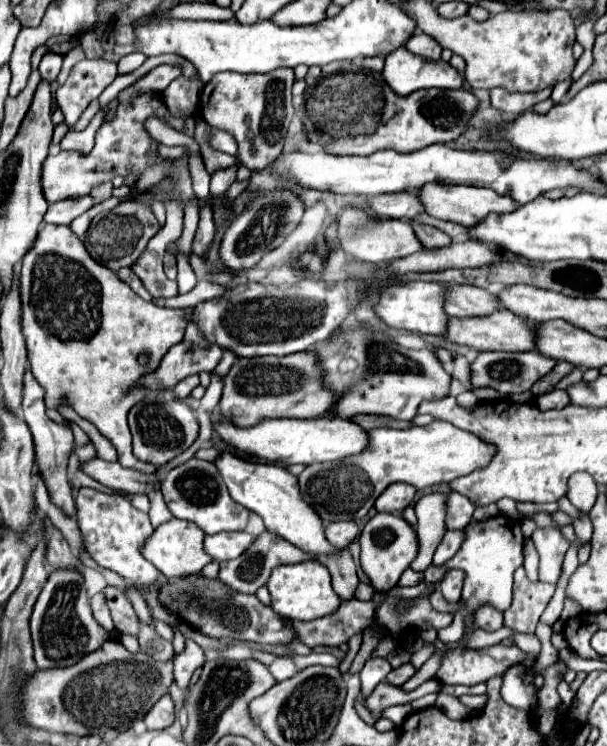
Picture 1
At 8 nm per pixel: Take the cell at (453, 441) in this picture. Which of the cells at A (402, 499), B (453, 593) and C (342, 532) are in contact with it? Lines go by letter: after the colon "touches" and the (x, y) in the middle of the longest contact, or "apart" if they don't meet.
A: touches (395, 482)
B: apart
C: touches (340, 520)

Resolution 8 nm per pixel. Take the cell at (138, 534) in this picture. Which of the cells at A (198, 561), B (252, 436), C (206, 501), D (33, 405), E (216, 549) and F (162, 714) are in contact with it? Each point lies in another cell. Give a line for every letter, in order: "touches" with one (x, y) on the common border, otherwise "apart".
A: touches (147, 558)
B: apart
C: apart
D: touches (74, 505)
E: apart
F: apart

